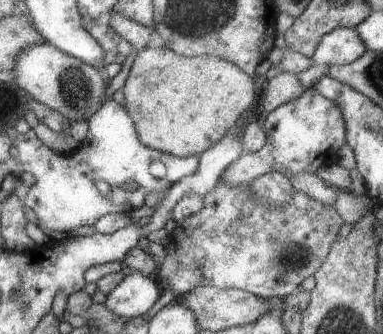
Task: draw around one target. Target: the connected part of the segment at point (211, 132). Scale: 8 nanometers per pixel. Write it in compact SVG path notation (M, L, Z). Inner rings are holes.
M166 46L157 48L146 47L137 53L134 61L131 63L129 74L123 85L123 92L123 106L127 109L128 115L130 115L135 123L138 139L149 148L154 148L155 150L160 150L161 152L179 158L204 154L206 150L210 149L216 142L220 142L221 139L229 133L230 129L237 123L241 115L244 114L246 110L249 110L250 105L256 101L256 87L254 87L254 81L252 81L249 75L246 75L245 71L242 71L242 68L236 67L236 65L229 61L212 56L181 56Z

